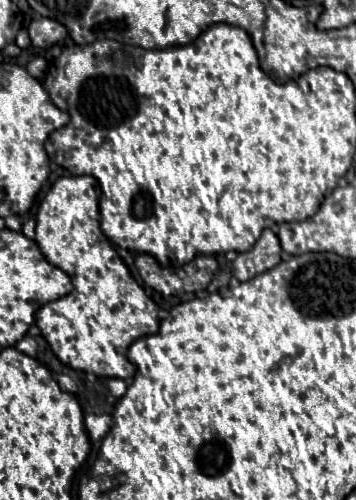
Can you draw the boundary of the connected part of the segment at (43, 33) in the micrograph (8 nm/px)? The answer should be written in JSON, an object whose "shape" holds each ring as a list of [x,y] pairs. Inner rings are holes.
{"shape":[[[52,18],[32,20],[28,26],[28,32],[30,32],[30,42],[36,48],[50,48],[52,44],[60,42],[68,34],[68,30]]]}

